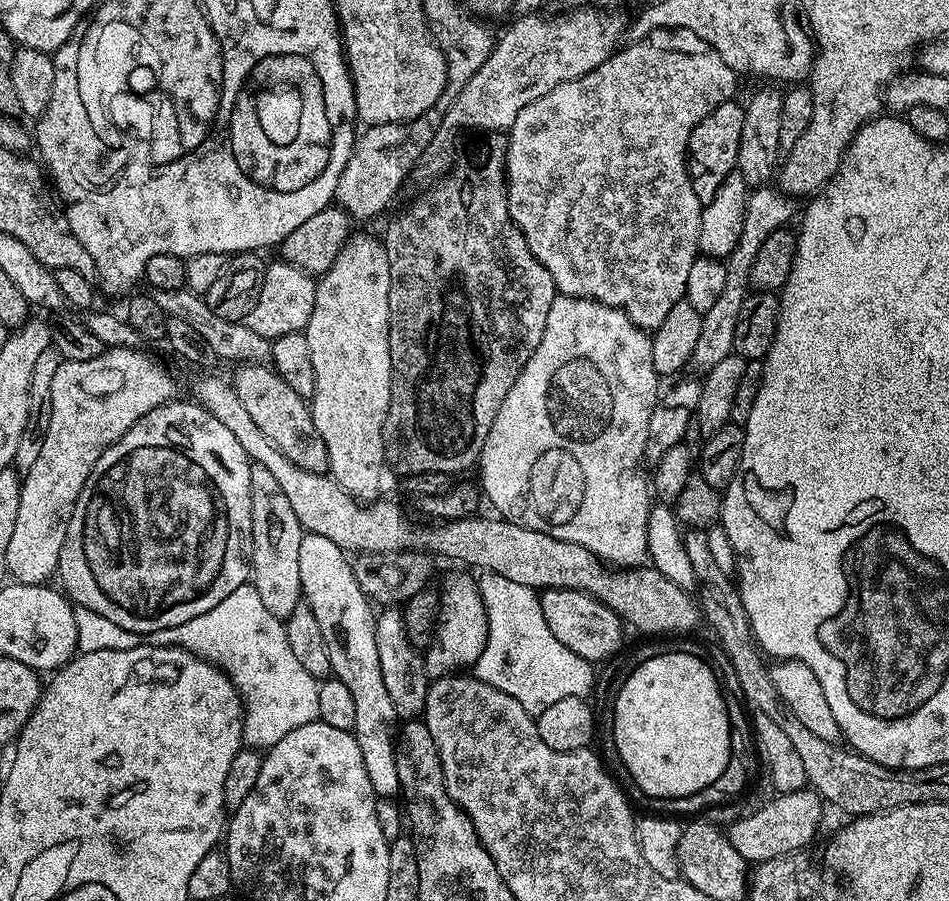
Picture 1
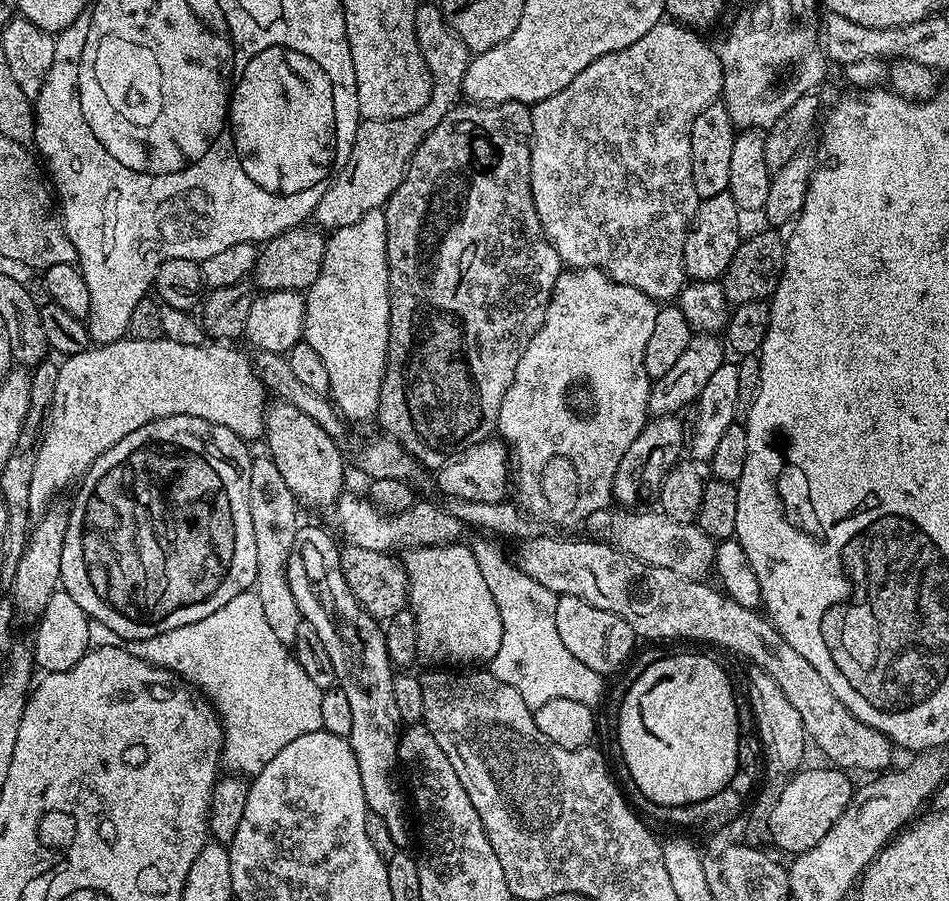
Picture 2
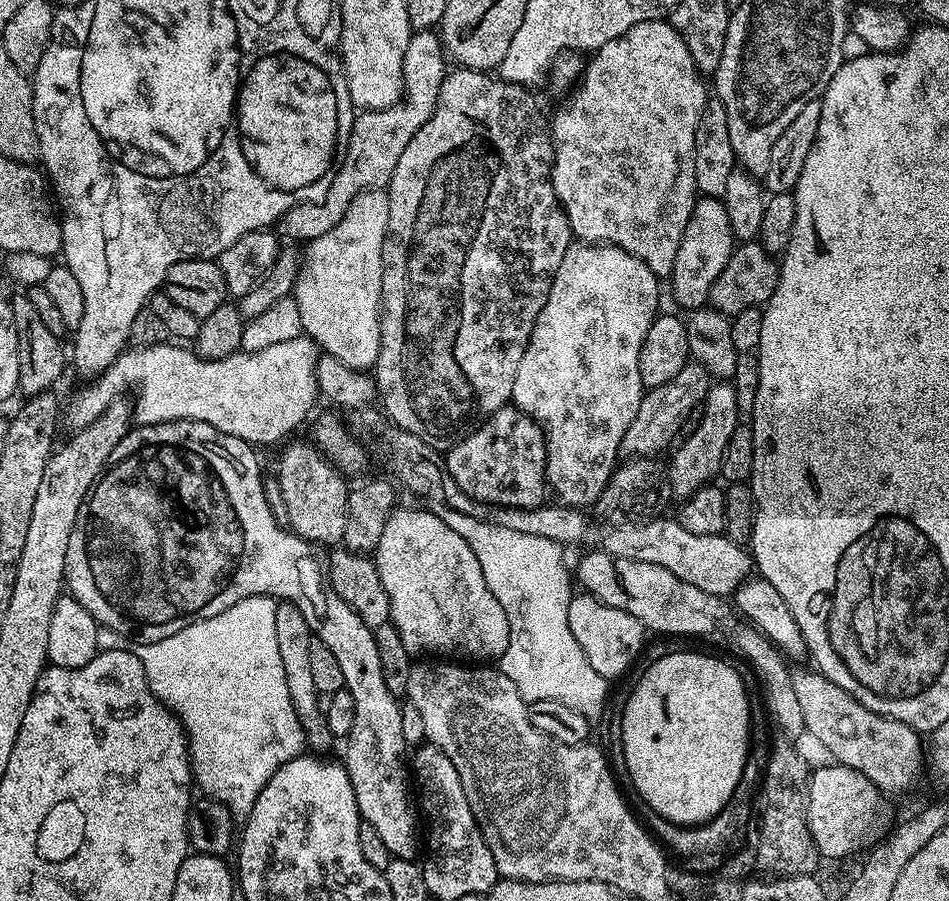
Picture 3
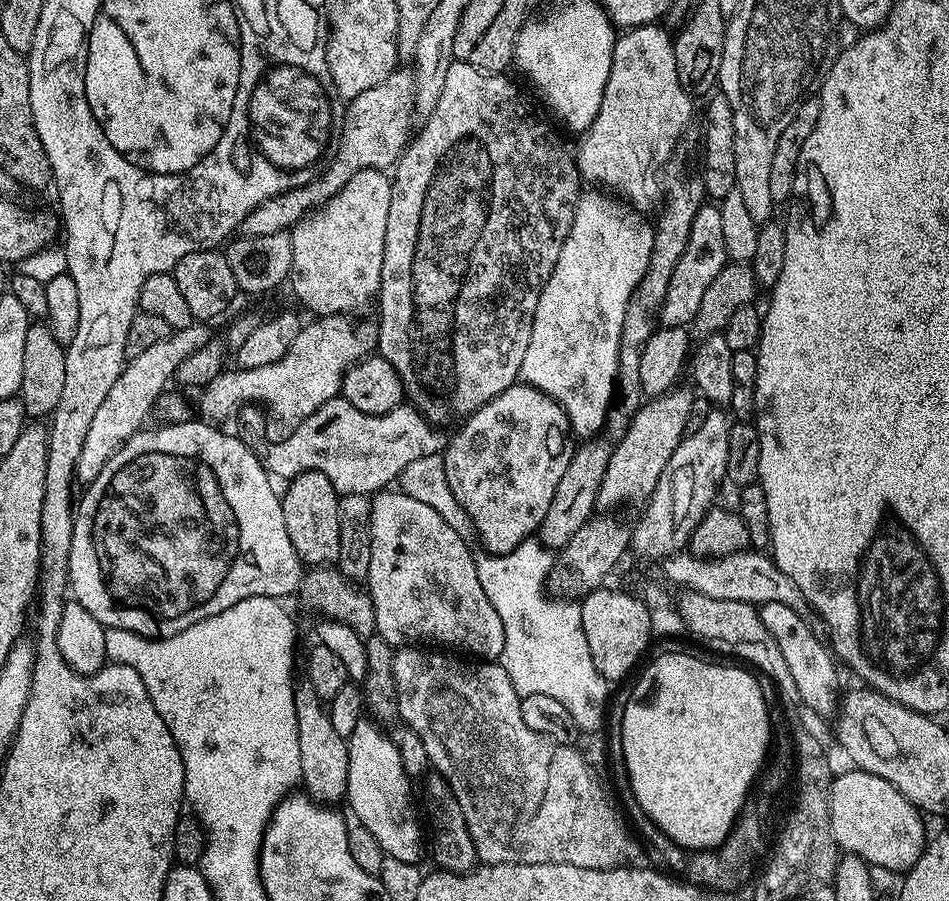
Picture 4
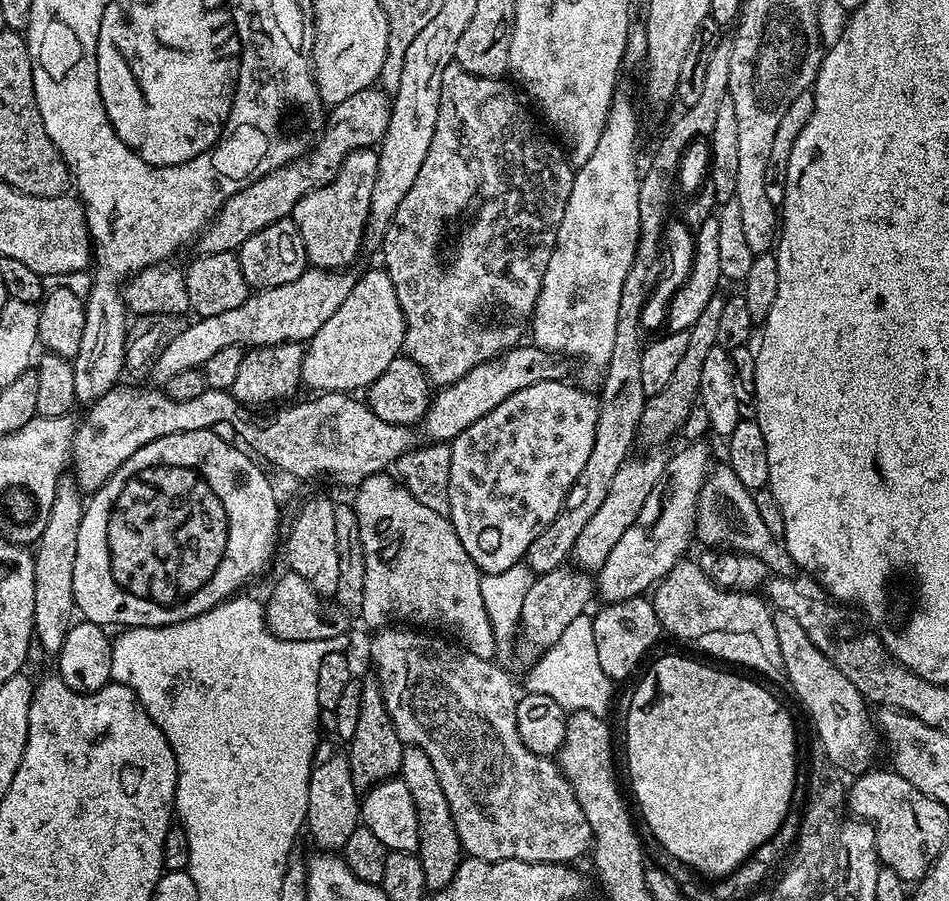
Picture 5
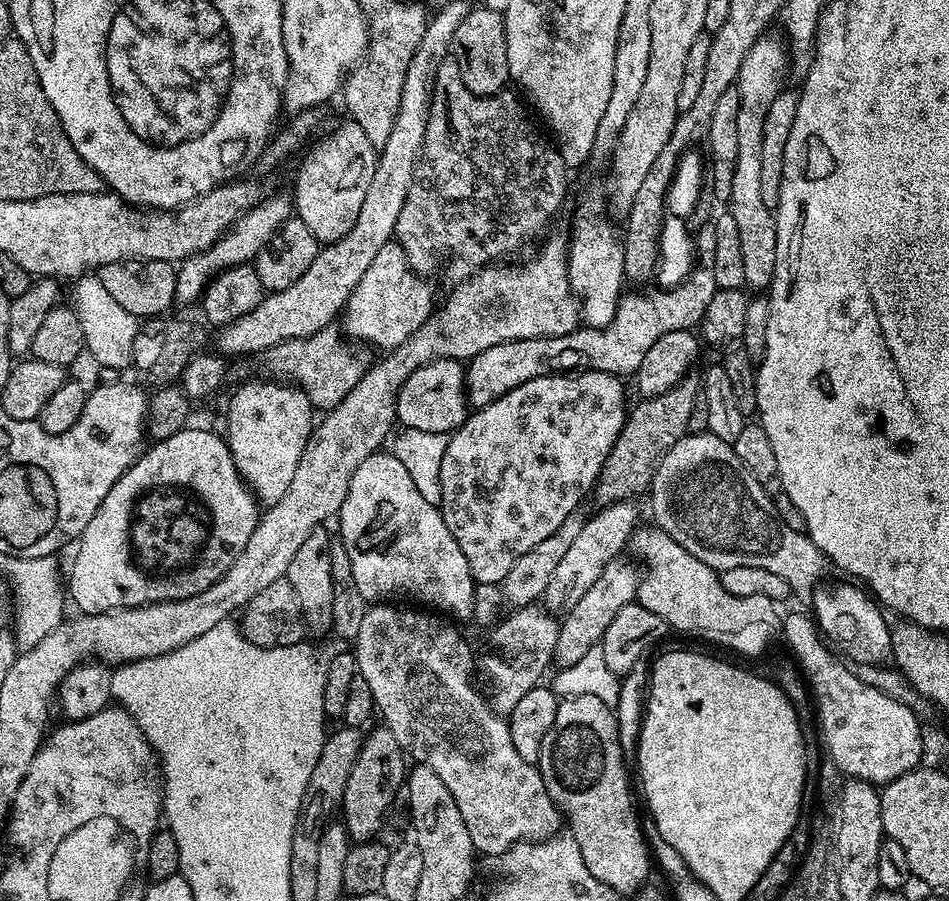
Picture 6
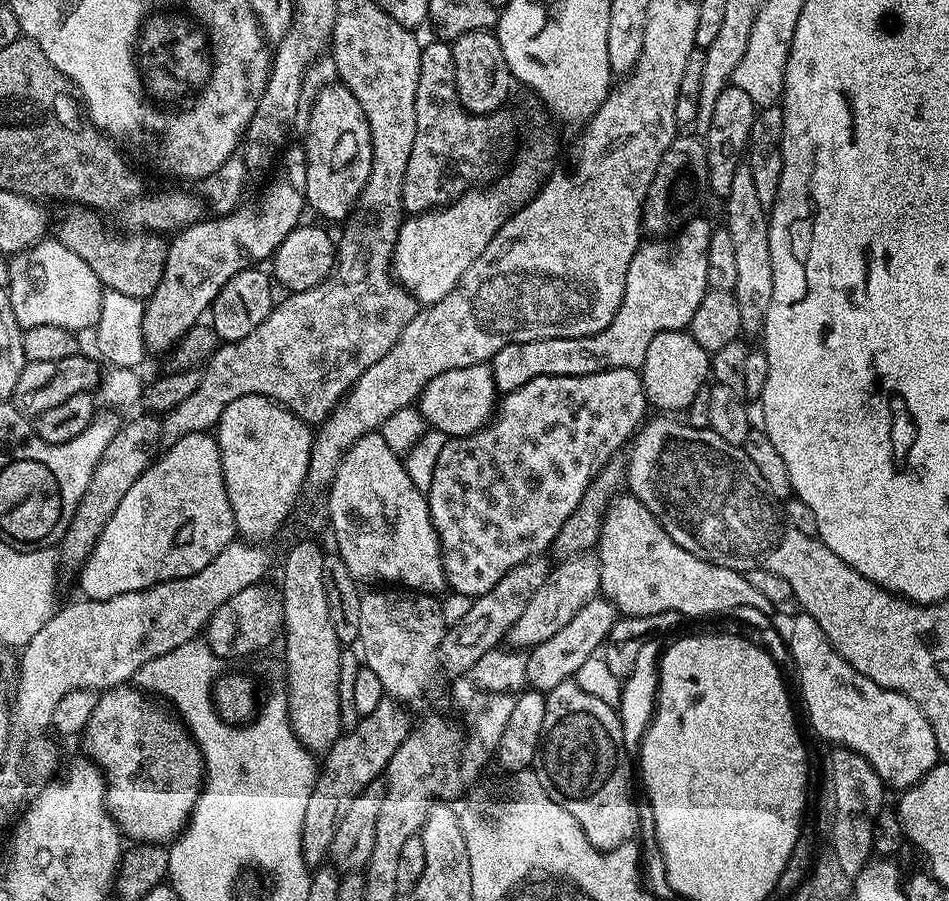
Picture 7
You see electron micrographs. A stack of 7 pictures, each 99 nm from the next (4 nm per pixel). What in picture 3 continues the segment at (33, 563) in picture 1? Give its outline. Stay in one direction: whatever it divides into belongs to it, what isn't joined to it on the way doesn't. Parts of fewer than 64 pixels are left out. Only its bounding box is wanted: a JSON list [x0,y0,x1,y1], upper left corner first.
[66,334,318,446]

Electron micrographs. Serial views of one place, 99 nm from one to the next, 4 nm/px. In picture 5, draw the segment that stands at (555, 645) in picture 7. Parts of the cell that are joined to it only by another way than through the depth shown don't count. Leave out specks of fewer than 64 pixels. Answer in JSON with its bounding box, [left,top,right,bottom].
[594,444,713,604]

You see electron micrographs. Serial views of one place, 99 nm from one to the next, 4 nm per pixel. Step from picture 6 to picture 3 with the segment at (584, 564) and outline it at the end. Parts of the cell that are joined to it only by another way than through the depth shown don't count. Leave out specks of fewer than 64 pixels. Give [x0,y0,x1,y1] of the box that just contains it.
[621,362,710,458]

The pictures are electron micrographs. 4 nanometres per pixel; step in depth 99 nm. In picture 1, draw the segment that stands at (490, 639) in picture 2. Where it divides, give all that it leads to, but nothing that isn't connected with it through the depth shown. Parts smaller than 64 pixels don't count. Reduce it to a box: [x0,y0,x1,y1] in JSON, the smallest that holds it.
[423,580,488,678]

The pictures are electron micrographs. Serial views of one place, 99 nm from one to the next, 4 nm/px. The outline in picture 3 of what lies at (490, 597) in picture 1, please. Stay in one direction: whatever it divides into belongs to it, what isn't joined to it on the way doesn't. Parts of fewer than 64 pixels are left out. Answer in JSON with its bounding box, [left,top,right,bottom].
[434,503,609,722]

